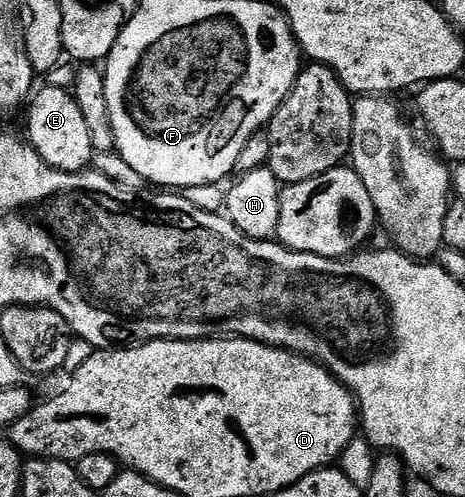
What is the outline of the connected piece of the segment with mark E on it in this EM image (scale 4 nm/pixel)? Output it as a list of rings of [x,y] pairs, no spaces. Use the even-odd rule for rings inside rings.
[[[53,87],[40,89],[28,101],[28,109],[30,105],[30,118],[26,121],[26,129],[30,132],[28,144],[40,155],[40,159],[44,159],[44,163],[48,163],[53,169],[65,173],[83,172],[95,155],[92,135],[88,135],[88,123],[84,123],[84,111],[80,111],[73,92]]]

